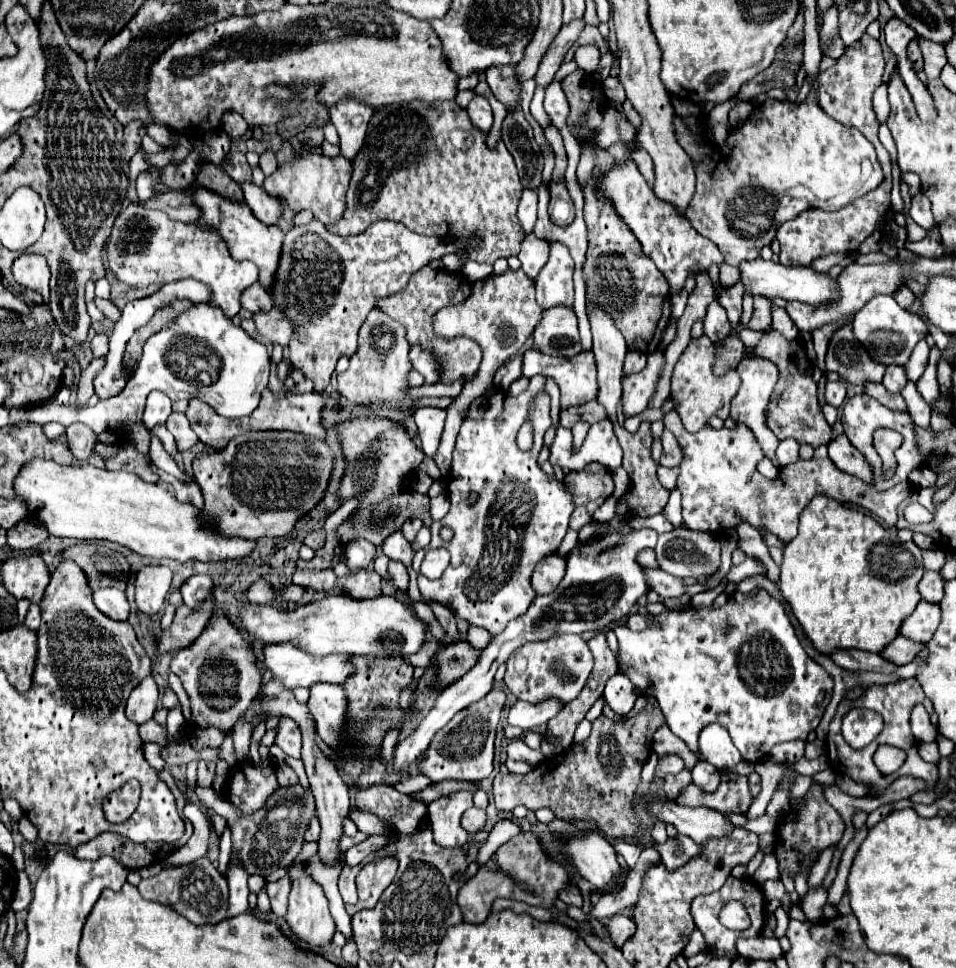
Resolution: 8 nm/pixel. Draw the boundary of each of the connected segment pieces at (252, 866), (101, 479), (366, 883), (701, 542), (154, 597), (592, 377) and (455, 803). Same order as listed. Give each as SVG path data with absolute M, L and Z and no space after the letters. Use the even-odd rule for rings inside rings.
M196 784L194 794L198 796L202 808L212 808L216 814L228 820L232 830L232 852L240 854L248 874L260 874L262 870L270 870L272 874L278 868L288 868L304 846L304 834L310 818L316 816L314 794L304 790L302 784L278 786L278 792L274 792L274 796L270 796L270 800L266 800L266 804L250 816L242 816L242 812L238 812L232 804L226 804L226 798L216 794L212 788L202 788Z
M32 460L14 478L14 492L22 496L28 506L28 516L36 518L46 526L52 536L68 536L76 540L112 540L126 546L142 556L152 558L172 558L172 560L224 560L242 558L252 552L254 542L242 538L222 538L214 532L206 532L200 520L200 510L192 504L180 504L164 486L148 484L130 472L110 472L106 468L96 468L92 464L64 466L52 460Z
M384 856L376 858L370 864L366 864L360 874L358 874L358 894L360 900L356 906L348 908L348 914L356 914L362 908L374 908L376 902L380 900L380 894L384 888L394 880L398 870L398 860L394 856Z
M676 528L666 534L660 534L654 550L658 556L660 568L678 578L686 578L686 576L708 578L716 574L720 568L720 540L710 532L694 532L690 528Z
M142 566L136 572L136 604L146 614L156 614L162 610L172 582L172 572L168 566Z
M530 348L522 356L522 376L550 376L560 386L560 408L572 408L582 406L596 398L596 368L594 368L594 354L592 352L580 352L578 356L566 360L566 356L546 356L538 352L536 348Z
M452 792L442 796L428 806L428 814L434 826L434 840L446 848L464 846L468 832L462 828L460 818L464 810L472 806L472 792Z

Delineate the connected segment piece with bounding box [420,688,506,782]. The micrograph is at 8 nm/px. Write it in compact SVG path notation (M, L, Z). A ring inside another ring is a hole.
M492 688L482 700L460 710L450 720L450 724L446 724L430 742L430 746L426 750L426 760L420 764L422 772L430 780L436 780L436 782L442 782L442 780L478 782L482 778L488 778L492 772L496 726L498 726L500 710L504 704L506 704L504 690Z

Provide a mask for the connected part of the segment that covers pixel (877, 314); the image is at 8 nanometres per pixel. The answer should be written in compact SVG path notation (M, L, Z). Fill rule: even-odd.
M878 294L870 302L866 302L866 306L854 316L852 332L858 342L870 346L868 350L870 350L872 360L878 360L878 364L888 366L888 364L906 364L908 362L912 348L918 344L918 340L922 340L926 336L928 324L918 314L904 310L894 300L894 296ZM888 332L896 332L896 336L892 336Z

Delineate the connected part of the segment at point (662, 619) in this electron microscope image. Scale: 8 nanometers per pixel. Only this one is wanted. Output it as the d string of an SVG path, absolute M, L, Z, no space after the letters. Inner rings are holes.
M756 588L754 592L748 592L748 594L734 594L734 602L730 600L726 606L722 606L718 612L712 610L712 608L692 608L692 606L686 606L686 608L670 608L668 612L660 614L658 616L658 628L646 628L642 632L630 632L630 628L626 628L624 624L616 624L614 626L614 634L618 638L618 672L622 672L624 676L630 678L630 682L642 692L642 694L652 694L664 716L666 716L666 724L670 726L670 730L682 738L690 750L694 750L698 754L698 734L700 730L710 724L710 722L718 722L720 726L724 726L728 732L730 732L730 738L734 742L734 746L740 750L742 758L746 762L760 762L764 758L764 750L772 749L778 743L792 740L806 740L806 736L818 726L818 722L822 720L822 714L828 706L828 702L832 700L832 676L818 664L814 662L804 646L800 644L798 636L796 636L796 630L792 626L792 622L788 620L784 608L780 602L776 602L764 588ZM726 626L732 626L732 632L726 634Z

